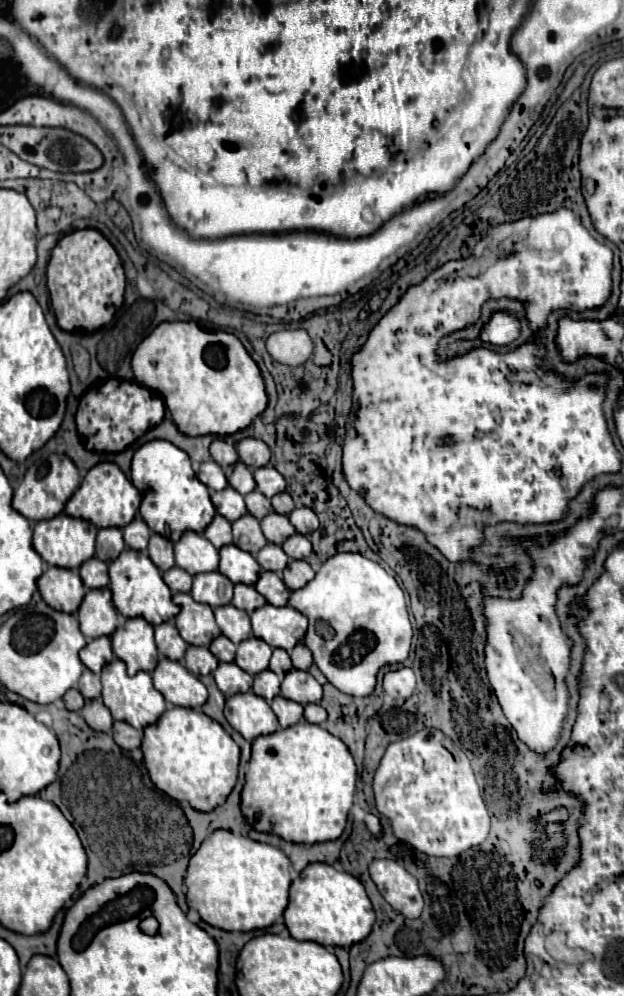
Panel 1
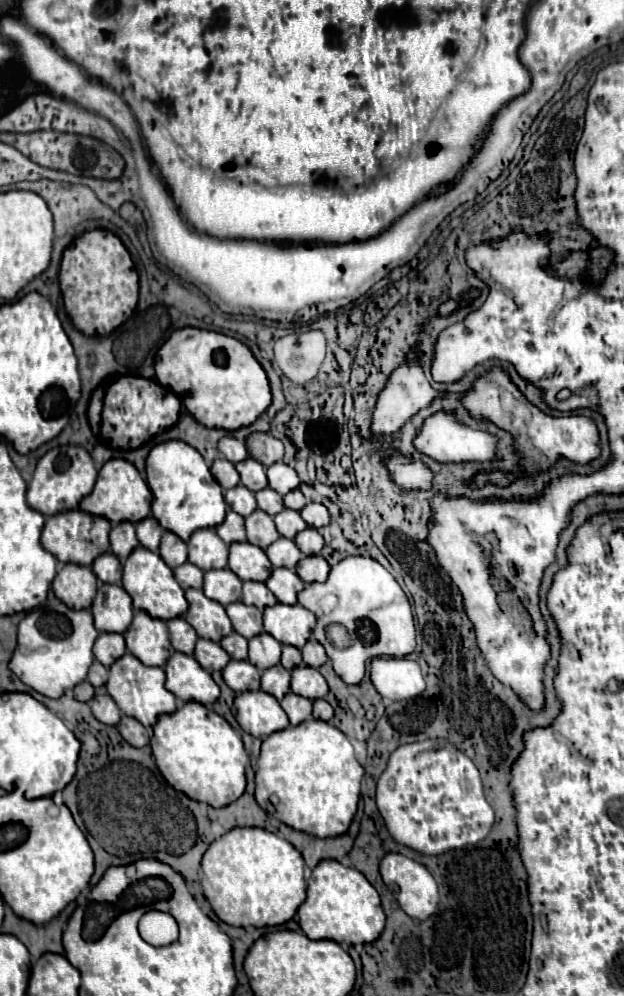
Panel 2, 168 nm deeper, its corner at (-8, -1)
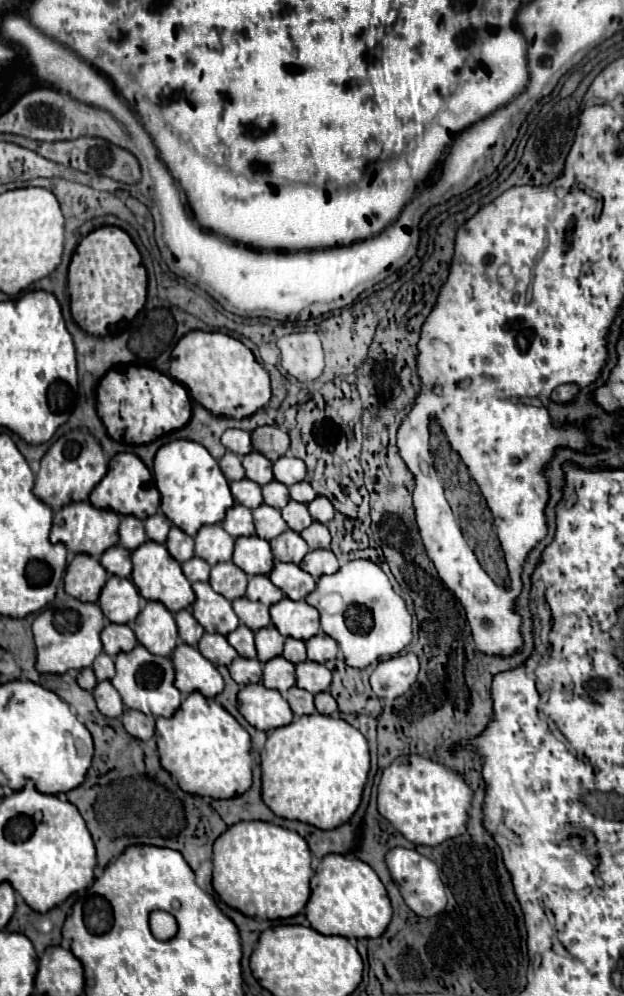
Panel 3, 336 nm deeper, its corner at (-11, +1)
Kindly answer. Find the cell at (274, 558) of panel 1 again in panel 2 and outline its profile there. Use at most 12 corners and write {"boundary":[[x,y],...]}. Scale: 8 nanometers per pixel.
{"boundary":[[276,539],[266,549],[274,567],[296,569],[302,553],[294,539]]}

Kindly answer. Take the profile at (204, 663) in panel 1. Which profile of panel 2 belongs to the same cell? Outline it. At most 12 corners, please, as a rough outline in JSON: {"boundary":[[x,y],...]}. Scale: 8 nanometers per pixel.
{"boundary":[[198,639],[194,657],[208,671],[230,661],[222,645]]}

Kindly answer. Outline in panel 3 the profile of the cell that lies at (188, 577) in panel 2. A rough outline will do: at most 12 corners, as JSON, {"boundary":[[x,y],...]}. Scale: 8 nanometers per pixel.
{"boundary":[[201,557],[183,563],[191,583],[207,581],[211,567]]}

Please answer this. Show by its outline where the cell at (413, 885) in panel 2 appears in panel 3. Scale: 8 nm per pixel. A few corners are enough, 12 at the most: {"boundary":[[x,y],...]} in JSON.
{"boundary":[[413,849],[385,859],[407,907],[433,917],[447,905],[431,859]]}

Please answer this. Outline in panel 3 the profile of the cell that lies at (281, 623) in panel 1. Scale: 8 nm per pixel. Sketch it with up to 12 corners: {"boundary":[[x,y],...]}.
{"boundary":[[283,597],[271,623],[283,637],[307,641],[319,633],[319,613]]}

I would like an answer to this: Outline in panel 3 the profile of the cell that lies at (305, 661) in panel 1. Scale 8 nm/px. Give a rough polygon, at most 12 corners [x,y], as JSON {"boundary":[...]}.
{"boundary":[[323,631],[307,639],[307,659],[325,663],[339,653]]}

